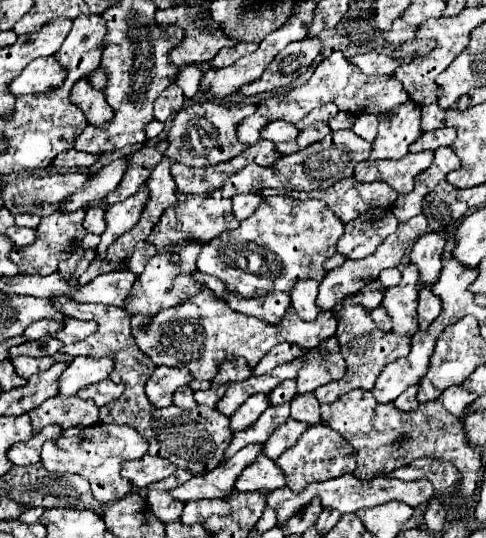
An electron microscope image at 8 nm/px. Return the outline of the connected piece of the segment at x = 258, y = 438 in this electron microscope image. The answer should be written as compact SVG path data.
M289 404L283 406L269 406L257 420L253 426L249 426L243 432L233 432L233 440L231 446L225 450L225 458L231 458L237 450L245 448L247 444L255 444L255 442L265 442L283 422L287 422L289 418Z

